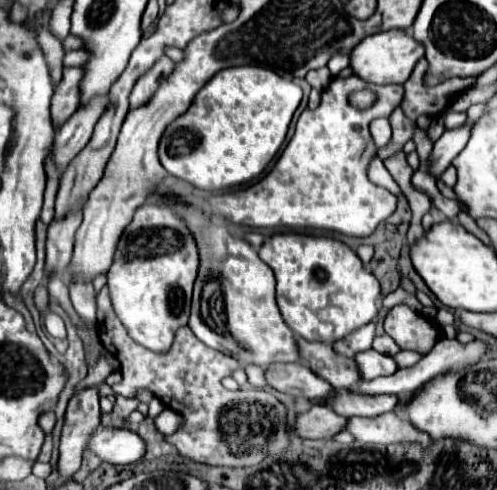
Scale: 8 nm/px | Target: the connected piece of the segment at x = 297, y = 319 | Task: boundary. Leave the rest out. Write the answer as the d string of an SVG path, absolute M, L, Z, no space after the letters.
M282 233L268 237L258 251L276 275L276 303L284 323L306 341L332 345L378 317L378 279L364 269L360 257L342 241Z

